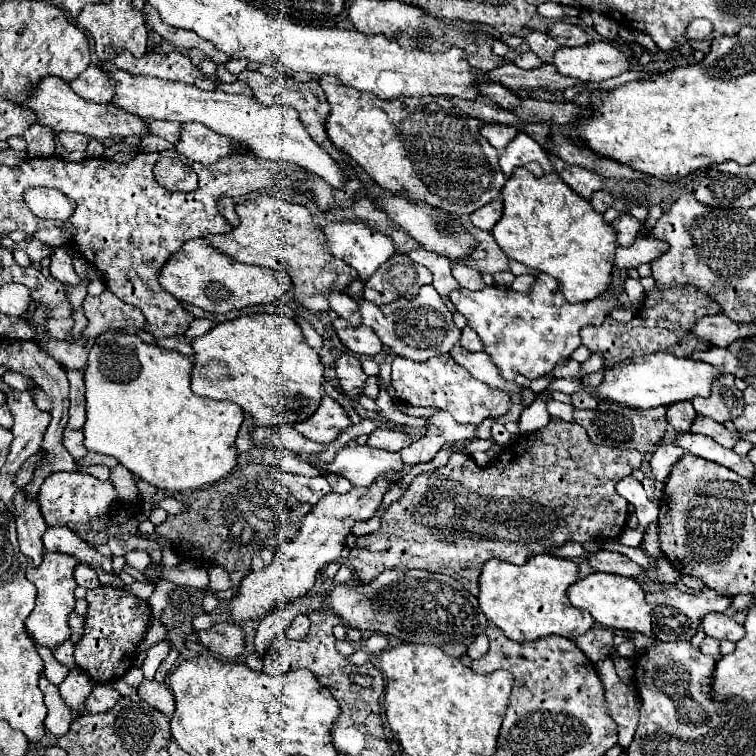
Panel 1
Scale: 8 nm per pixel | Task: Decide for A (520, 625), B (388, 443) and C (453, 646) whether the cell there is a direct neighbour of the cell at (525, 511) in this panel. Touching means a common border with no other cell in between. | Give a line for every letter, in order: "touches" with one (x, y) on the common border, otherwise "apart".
A: touches (504, 561)
B: apart
C: touches (426, 571)

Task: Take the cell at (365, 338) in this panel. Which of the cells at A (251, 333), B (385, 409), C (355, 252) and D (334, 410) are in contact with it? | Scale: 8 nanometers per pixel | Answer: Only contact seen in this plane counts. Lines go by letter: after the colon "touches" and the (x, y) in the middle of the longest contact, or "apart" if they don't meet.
A: apart
B: apart
C: apart
D: apart

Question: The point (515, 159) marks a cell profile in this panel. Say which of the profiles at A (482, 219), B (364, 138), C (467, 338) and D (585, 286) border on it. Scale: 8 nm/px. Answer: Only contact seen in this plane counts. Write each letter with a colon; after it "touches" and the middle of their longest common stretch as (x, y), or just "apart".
A: apart
B: touches (500, 167)
C: apart
D: touches (514, 170)

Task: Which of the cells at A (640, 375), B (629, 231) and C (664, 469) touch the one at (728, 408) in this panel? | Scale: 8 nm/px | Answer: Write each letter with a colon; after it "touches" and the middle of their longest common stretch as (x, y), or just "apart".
A: touches (710, 389)
B: apart
C: apart

